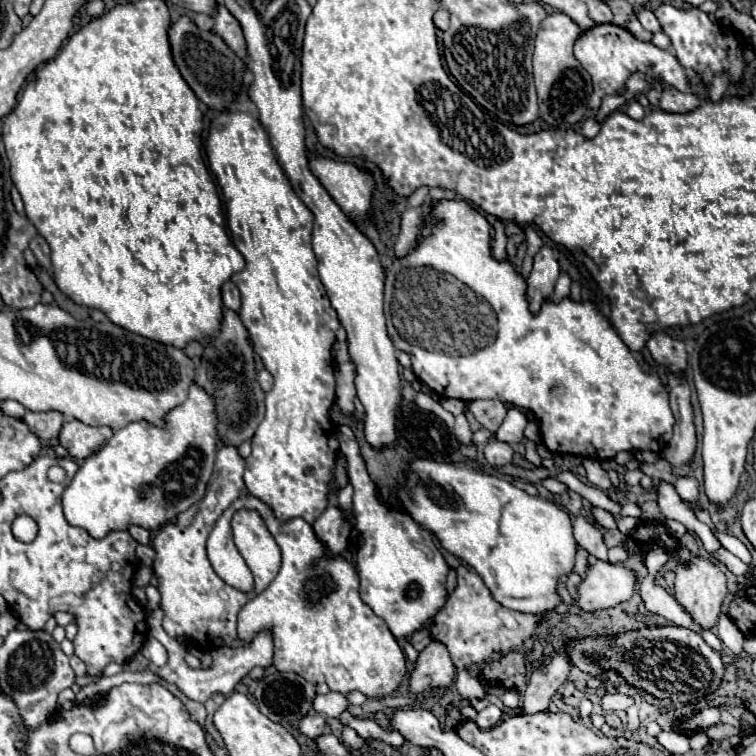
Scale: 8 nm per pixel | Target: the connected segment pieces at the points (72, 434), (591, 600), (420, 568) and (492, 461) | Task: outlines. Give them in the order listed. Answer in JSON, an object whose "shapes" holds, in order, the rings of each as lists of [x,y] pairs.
{"shapes":[[[[73,419],[63,423],[59,443],[69,451],[75,461],[81,461],[101,449],[101,445],[105,445],[111,435],[113,431],[109,427],[91,427]]],[[[597,561],[585,575],[585,581],[579,587],[579,607],[583,611],[601,611],[617,607],[629,601],[635,593],[637,575],[635,571]]],[[[339,427],[337,431],[339,449],[347,459],[349,479],[353,479],[353,515],[357,519],[357,529],[365,539],[363,547],[357,551],[357,571],[361,579],[361,599],[385,619],[387,627],[397,641],[405,641],[413,635],[429,617],[433,617],[447,601],[445,579],[449,567],[435,547],[431,533],[415,523],[407,513],[397,511],[377,497],[377,487],[371,481],[365,461],[361,457],[355,435],[349,427]]],[[[491,441],[485,447],[485,459],[493,467],[509,465],[511,459],[513,459],[513,449],[507,443],[503,443],[503,441]]]]}

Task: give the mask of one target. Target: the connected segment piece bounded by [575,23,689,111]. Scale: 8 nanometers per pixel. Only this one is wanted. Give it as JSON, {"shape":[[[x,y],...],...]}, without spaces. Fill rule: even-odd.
{"shape":[[[613,23],[595,25],[595,27],[587,29],[587,31],[583,31],[579,35],[579,39],[575,41],[575,59],[591,75],[593,93],[591,93],[591,99],[589,99],[587,105],[593,111],[599,109],[601,99],[605,95],[617,93],[625,85],[625,81],[633,73],[637,73],[637,71],[639,73],[645,73],[653,81],[661,81],[663,85],[671,85],[677,91],[689,91],[687,77],[685,77],[685,69],[681,67],[681,63],[677,61],[677,57],[673,55],[673,51],[659,49],[653,43],[639,41],[631,31],[627,31],[625,27],[613,25]]]}

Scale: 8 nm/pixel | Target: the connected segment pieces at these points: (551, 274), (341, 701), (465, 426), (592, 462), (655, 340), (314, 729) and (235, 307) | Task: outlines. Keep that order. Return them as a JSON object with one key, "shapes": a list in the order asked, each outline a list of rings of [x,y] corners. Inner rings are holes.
{"shapes":[[[[543,245],[539,249],[539,253],[533,257],[533,269],[531,269],[531,275],[527,279],[527,285],[529,285],[527,295],[529,295],[529,303],[531,303],[533,313],[553,293],[559,271],[561,269],[559,269],[559,263],[553,255],[553,249]]],[[[329,691],[327,695],[317,695],[313,701],[313,709],[325,717],[339,717],[349,707],[349,701],[341,693]]],[[[465,415],[455,417],[455,435],[457,435],[457,439],[459,439],[461,445],[471,445],[471,443],[473,443],[473,441],[471,441],[473,433],[471,433],[471,429],[469,429],[469,423],[467,423]]],[[[583,459],[583,467],[587,471],[587,481],[603,491],[609,491],[611,489],[611,481],[609,481],[609,475],[603,471],[603,467],[599,465],[597,459]]],[[[655,331],[647,339],[647,349],[651,351],[653,359],[657,363],[667,365],[669,371],[673,371],[673,373],[685,371],[685,367],[687,367],[687,351],[685,351],[683,341],[675,341],[667,333]]],[[[307,715],[299,723],[299,733],[307,739],[317,739],[325,729],[325,719],[321,715]]],[[[227,281],[221,291],[223,291],[223,305],[225,305],[227,309],[239,313],[239,309],[241,309],[241,297],[239,297],[237,285],[233,285],[233,281]]]]}

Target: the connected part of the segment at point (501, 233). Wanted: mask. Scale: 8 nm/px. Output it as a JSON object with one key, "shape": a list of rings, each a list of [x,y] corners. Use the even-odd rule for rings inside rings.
{"shape":[[[497,219],[495,225],[493,225],[493,229],[495,229],[495,235],[493,235],[493,255],[503,261],[503,259],[507,257],[507,253],[505,253],[507,235],[505,235],[505,225],[503,225],[503,221]]]}

